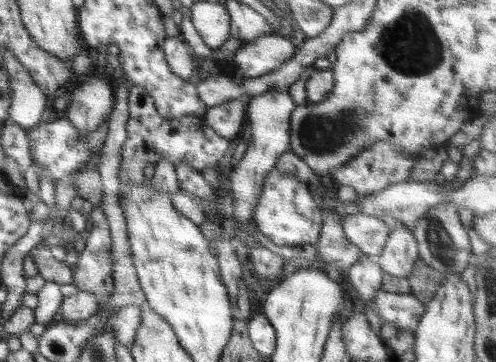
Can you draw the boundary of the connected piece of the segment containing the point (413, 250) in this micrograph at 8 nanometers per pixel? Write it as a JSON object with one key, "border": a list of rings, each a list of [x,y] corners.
{"border":[[[402,223],[401,227],[389,233],[383,253],[379,255],[379,267],[383,273],[392,277],[407,278],[418,259],[418,245],[412,230]]]}

